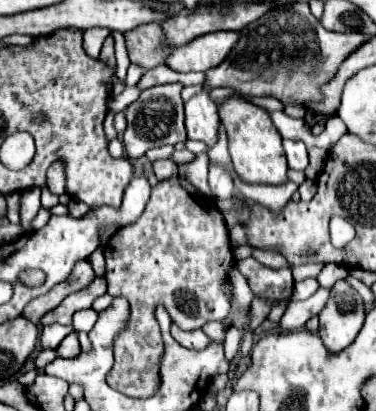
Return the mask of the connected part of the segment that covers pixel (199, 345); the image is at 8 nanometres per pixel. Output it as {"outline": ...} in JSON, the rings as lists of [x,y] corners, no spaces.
{"outline":[[[172,323],[172,337],[174,337],[182,347],[186,347],[186,349],[196,349],[196,351],[206,349],[206,347],[212,343],[212,339],[210,339],[208,335],[204,335],[202,329],[198,329],[198,331],[182,331],[182,329],[178,329],[175,323]]]}

